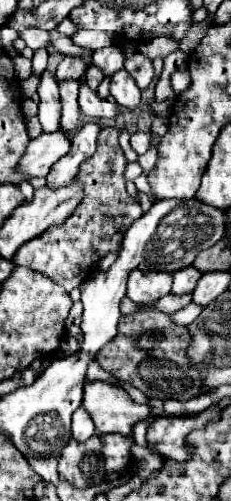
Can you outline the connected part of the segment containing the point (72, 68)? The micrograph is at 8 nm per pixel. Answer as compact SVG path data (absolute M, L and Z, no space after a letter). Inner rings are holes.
M65 57L59 67L57 67L57 81L65 81L65 79L81 79L85 75L85 71L89 69L91 59L83 59L83 57Z

